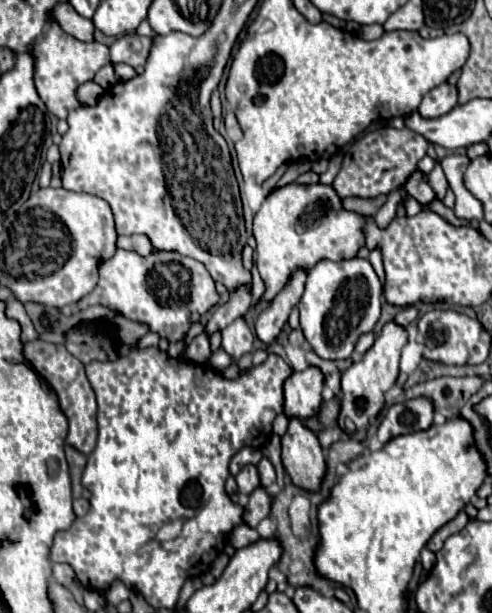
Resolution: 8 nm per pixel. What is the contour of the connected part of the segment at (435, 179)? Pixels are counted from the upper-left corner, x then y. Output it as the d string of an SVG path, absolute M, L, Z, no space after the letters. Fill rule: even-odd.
M436 164L436 166L434 166L434 170L428 174L428 180L430 180L430 186L434 188L434 192L436 192L438 200L442 200L442 198L444 198L446 188L448 188L448 182L446 182L446 178L444 178L444 172L442 172L440 164Z

